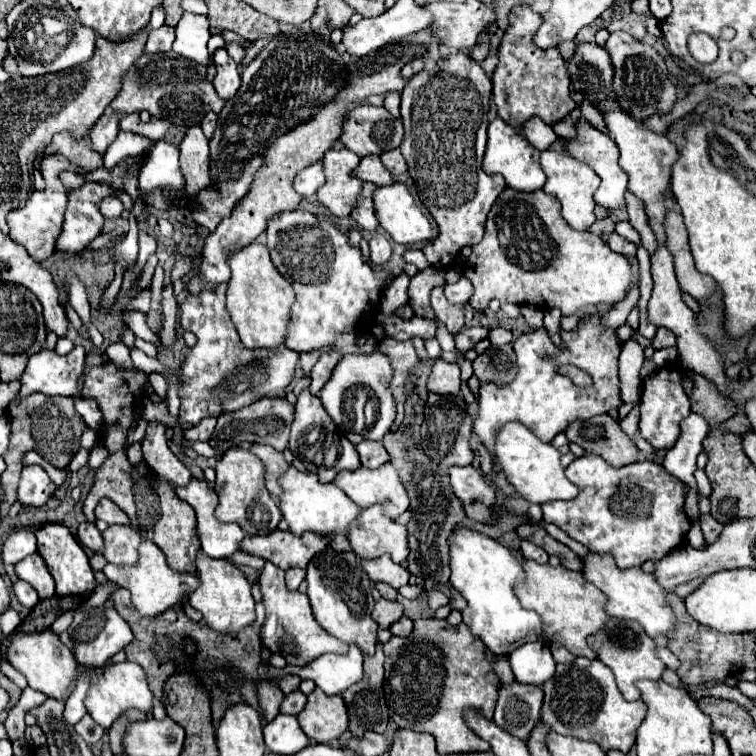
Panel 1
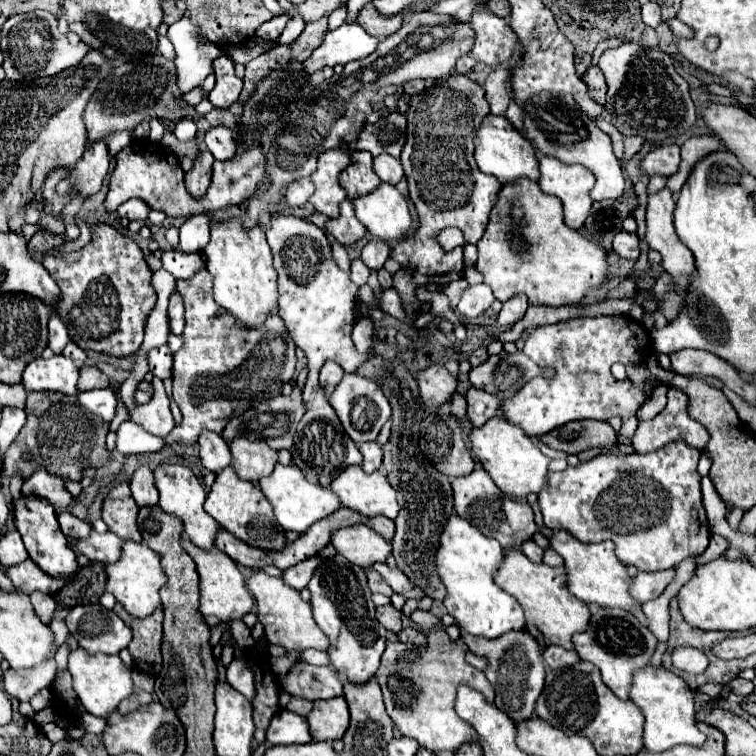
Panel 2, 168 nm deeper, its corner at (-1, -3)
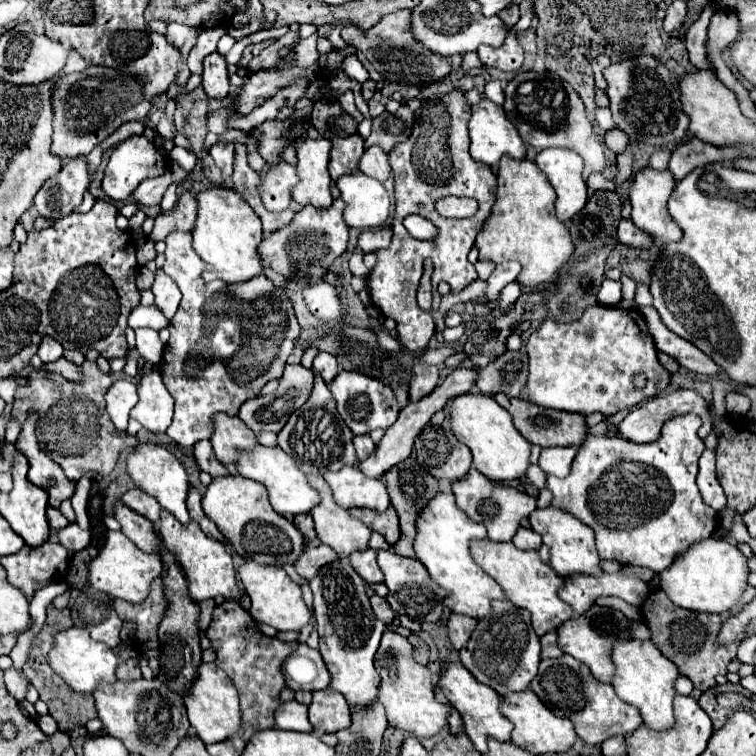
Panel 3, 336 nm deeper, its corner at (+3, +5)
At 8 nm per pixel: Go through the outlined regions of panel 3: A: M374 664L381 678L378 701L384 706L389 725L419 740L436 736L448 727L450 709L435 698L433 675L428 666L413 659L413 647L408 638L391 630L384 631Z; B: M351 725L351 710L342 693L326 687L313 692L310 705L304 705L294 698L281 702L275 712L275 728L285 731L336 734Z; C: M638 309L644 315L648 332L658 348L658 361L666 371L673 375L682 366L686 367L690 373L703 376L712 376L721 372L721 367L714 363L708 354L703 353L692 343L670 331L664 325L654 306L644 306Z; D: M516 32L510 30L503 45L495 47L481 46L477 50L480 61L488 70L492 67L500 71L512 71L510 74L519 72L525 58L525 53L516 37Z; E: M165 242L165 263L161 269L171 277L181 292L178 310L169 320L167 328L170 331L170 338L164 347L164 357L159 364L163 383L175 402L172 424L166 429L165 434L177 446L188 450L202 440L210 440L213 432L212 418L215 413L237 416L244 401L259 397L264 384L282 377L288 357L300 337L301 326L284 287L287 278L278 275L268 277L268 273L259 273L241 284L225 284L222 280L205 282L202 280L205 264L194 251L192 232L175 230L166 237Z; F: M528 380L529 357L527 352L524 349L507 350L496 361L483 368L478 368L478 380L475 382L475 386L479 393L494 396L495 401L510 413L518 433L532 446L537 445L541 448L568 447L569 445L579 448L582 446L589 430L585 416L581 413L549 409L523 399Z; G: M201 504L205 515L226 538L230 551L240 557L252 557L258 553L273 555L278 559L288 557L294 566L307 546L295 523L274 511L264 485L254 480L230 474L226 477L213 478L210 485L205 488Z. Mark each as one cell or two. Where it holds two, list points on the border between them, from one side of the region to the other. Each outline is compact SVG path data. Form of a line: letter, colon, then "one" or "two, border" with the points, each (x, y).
A: one
B: two, border (309, 706), (308, 719), (314, 732)
C: two, border (658, 351), (661, 350), (669, 354), (680, 366)
D: one
E: one
F: two, border (493, 395), (501, 392), (508, 396), (521, 397)
G: one

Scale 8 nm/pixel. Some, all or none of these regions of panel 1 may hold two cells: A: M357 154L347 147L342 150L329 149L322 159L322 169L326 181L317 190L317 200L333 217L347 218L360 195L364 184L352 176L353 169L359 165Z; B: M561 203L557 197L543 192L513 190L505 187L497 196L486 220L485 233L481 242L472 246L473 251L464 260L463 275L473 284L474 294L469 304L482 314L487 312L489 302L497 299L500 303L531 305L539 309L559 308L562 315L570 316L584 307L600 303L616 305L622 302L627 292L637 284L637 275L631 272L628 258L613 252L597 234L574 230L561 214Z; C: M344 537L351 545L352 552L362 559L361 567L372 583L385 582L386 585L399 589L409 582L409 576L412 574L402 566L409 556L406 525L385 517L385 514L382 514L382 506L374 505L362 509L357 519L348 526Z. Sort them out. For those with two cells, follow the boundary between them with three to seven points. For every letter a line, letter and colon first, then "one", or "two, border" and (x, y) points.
A: one
B: one
C: two, border (362, 559), (378, 557), (385, 553), (394, 562), (401, 563)

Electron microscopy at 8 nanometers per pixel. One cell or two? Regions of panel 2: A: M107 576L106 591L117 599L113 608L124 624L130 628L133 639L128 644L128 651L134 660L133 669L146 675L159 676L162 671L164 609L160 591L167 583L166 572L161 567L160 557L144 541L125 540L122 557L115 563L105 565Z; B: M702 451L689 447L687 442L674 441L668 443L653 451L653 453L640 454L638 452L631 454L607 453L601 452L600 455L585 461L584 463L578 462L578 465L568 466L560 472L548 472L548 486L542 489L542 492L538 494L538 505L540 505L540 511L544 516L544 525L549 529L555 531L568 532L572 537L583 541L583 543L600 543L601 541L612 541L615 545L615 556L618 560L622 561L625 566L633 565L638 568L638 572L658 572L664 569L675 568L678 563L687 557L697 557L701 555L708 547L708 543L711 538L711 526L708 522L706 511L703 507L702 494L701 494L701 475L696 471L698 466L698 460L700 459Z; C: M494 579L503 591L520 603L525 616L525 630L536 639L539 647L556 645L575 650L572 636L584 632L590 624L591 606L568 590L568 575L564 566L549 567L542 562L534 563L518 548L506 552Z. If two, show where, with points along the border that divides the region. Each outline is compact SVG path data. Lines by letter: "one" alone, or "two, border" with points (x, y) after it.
A: two, border (118, 601), (128, 612), (139, 617), (148, 616), (158, 606), (162, 606)
B: one
C: one

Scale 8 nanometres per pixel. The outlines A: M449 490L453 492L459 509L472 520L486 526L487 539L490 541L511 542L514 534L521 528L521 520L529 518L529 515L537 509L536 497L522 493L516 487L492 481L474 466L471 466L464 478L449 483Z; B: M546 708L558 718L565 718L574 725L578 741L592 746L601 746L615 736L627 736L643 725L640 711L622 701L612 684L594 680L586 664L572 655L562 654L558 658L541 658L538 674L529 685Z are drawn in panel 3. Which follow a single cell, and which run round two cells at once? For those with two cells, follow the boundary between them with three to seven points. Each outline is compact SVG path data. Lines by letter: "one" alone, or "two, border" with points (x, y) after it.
A: one
B: one

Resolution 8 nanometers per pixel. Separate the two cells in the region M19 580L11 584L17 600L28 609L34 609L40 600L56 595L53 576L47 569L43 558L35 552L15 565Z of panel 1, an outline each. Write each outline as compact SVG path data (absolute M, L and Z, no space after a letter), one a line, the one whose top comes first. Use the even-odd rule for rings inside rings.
M35 552L21 562L15 565L15 572L20 580L24 580L31 584L40 600L45 600L56 595L56 585L53 576L47 569L43 558L40 558L39 553Z
M17 580L17 582L10 585L11 590L14 592L17 600L28 609L34 609L37 603L40 602L40 596L37 594L37 590L24 582L24 580Z

